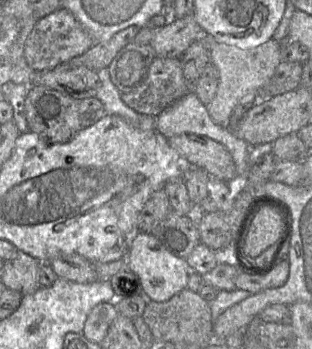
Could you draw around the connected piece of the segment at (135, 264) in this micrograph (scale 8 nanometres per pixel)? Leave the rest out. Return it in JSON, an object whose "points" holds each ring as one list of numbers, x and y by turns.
{"points":[[137,231,126,255,126,267,139,278,142,293,150,301,165,302,187,287,190,268,186,259,170,253,151,233]]}

